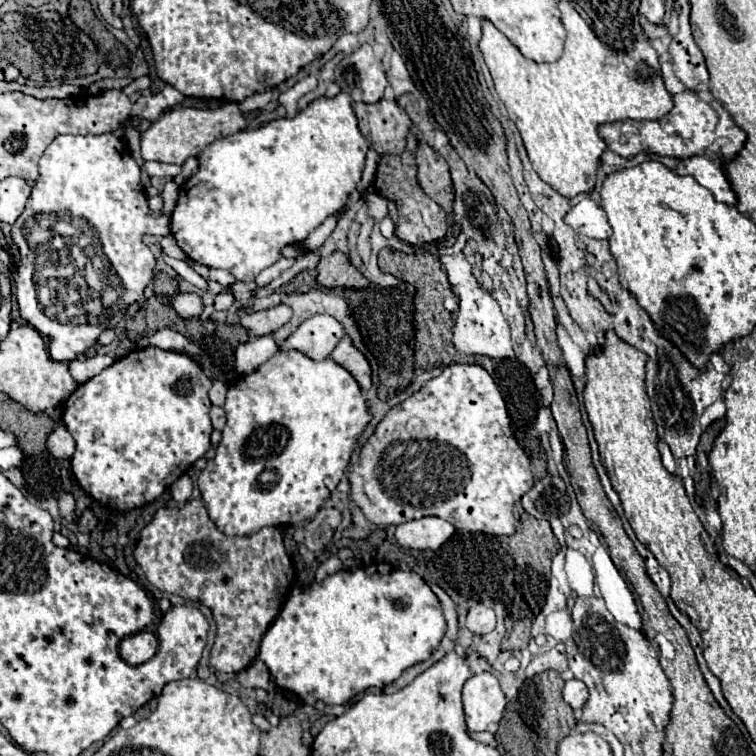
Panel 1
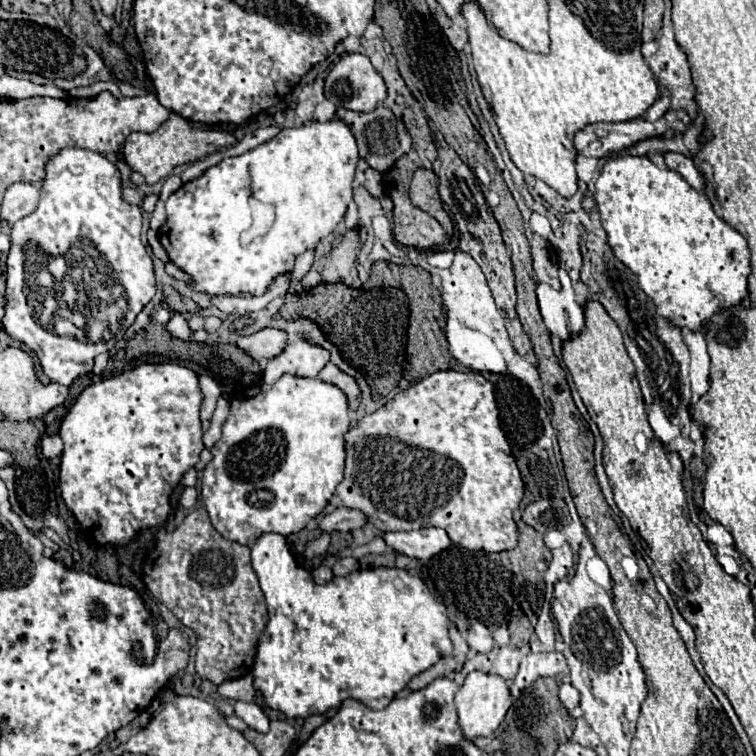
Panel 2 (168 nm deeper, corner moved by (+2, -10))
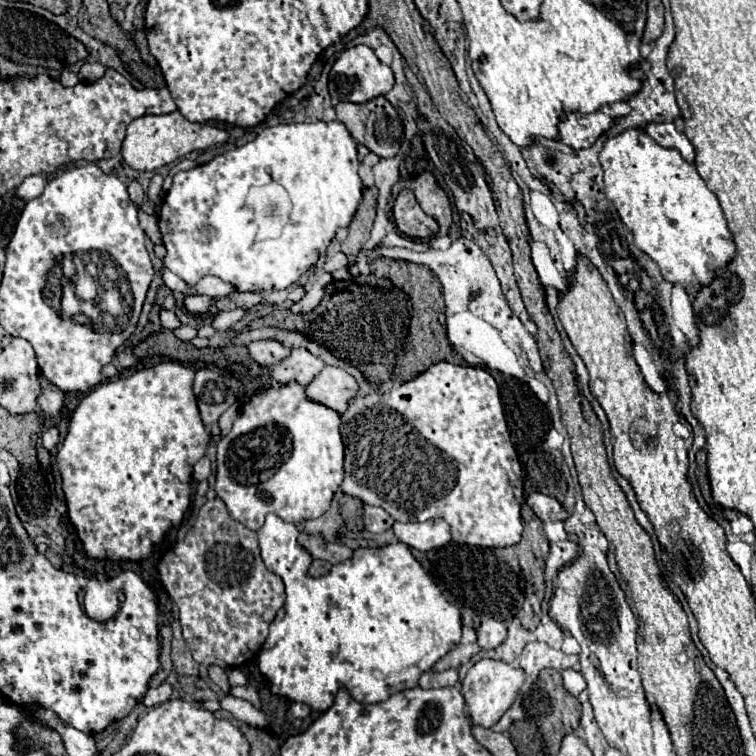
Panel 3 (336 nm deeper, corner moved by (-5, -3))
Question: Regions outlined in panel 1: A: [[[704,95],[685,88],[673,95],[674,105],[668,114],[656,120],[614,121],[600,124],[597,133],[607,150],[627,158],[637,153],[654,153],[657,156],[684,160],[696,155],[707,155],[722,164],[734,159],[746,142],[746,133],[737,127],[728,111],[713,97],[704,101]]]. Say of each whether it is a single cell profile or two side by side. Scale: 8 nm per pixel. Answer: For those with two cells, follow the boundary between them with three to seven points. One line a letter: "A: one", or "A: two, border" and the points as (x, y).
A: one

